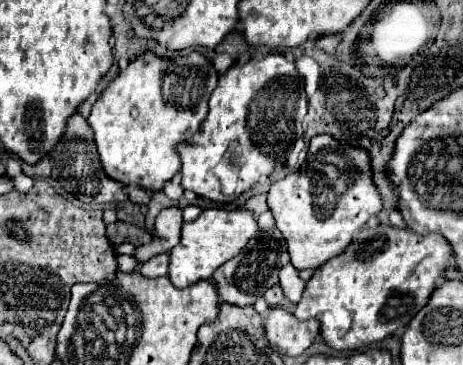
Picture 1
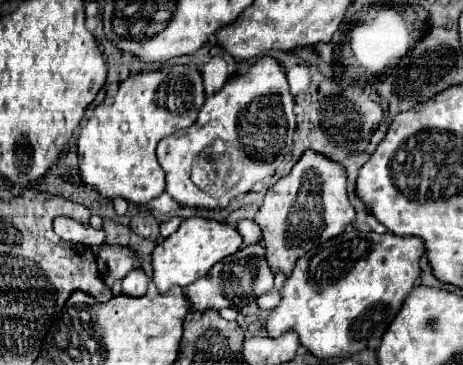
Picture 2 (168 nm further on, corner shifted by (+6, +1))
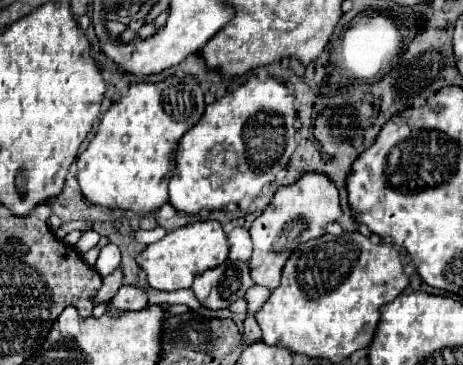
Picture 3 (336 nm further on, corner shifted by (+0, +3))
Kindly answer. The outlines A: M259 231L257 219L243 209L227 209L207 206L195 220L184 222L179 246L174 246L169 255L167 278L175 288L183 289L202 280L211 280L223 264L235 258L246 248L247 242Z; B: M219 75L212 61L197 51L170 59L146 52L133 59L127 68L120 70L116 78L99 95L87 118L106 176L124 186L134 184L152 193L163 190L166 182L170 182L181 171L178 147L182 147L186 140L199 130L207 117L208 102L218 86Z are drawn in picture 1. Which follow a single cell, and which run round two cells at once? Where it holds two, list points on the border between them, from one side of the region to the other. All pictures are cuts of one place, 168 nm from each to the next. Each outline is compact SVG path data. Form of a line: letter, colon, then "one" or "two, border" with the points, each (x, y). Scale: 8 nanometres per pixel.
A: one
B: one

